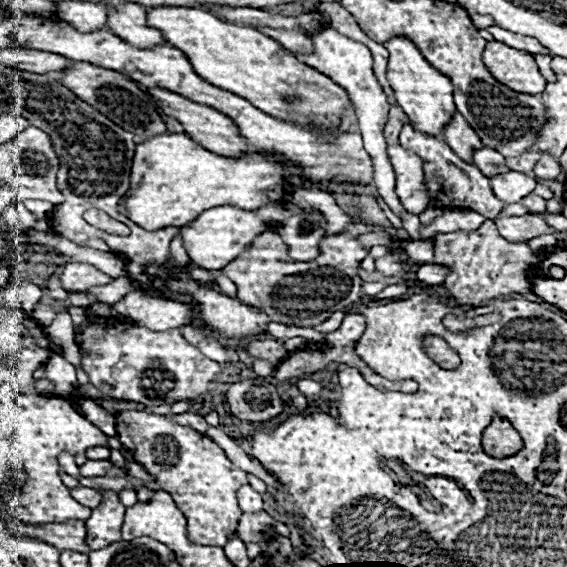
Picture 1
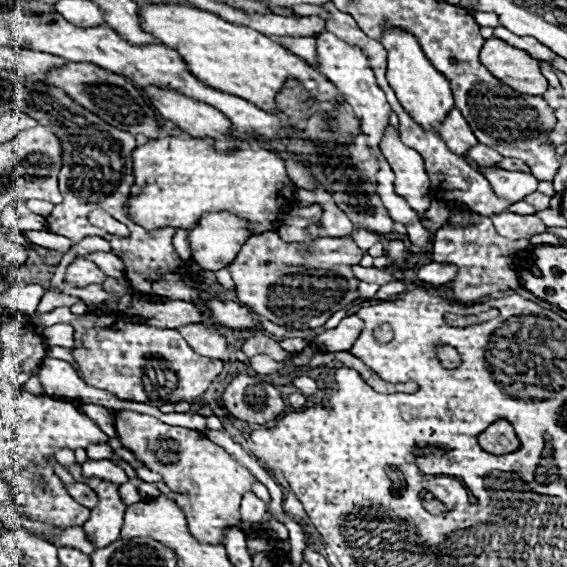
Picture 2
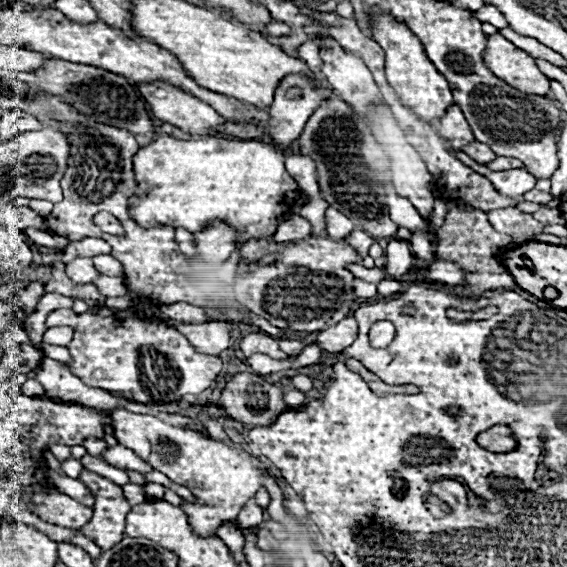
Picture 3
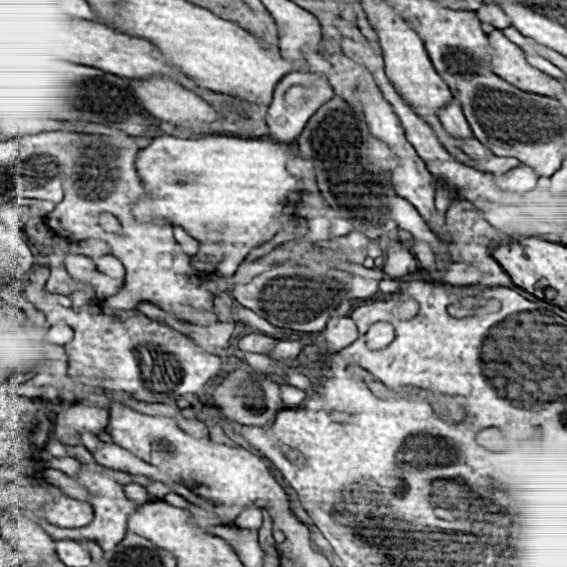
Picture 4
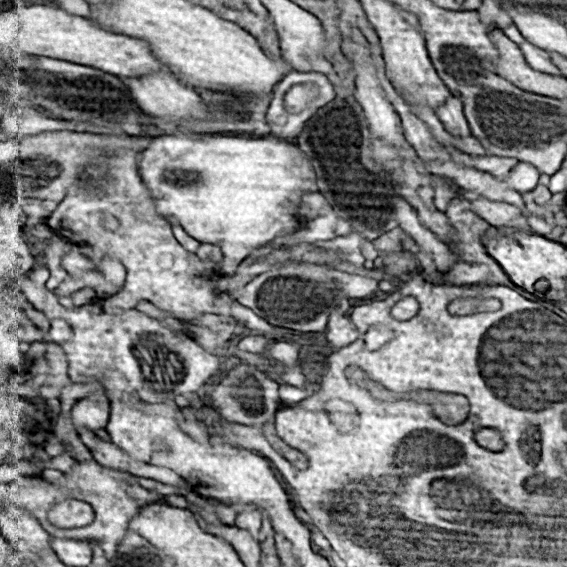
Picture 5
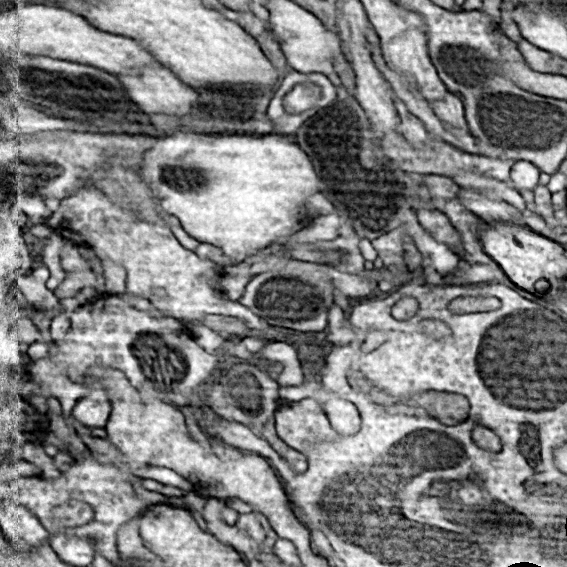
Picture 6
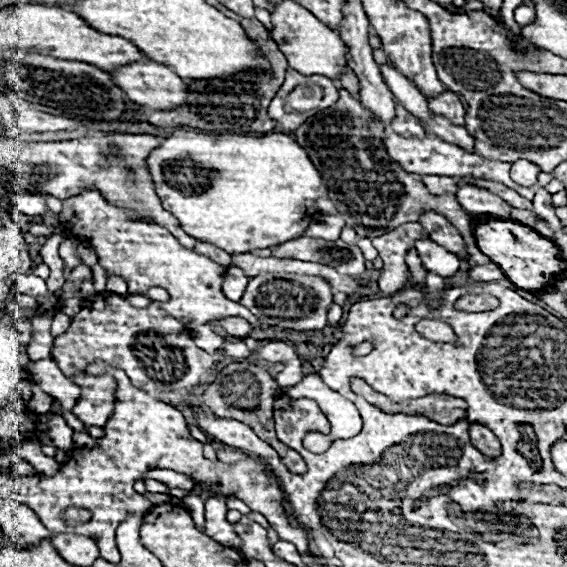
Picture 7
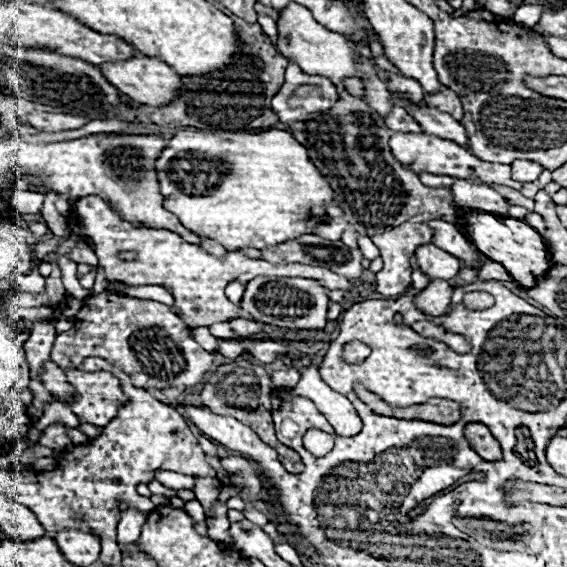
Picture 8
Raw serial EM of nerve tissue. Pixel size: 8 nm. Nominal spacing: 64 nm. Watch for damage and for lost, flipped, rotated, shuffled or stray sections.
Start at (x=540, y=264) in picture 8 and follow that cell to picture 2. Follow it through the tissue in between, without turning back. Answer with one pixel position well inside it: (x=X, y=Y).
(x=536, y=270)

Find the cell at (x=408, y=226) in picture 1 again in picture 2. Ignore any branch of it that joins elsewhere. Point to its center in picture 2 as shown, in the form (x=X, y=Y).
(x=419, y=237)

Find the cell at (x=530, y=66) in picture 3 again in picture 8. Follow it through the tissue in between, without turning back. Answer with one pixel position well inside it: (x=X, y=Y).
(x=563, y=88)

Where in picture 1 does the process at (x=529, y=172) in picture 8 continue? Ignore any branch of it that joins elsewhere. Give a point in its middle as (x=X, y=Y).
(x=511, y=188)

